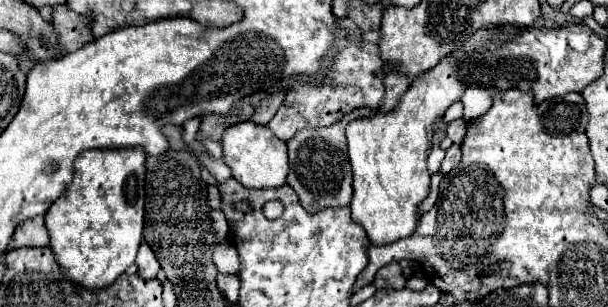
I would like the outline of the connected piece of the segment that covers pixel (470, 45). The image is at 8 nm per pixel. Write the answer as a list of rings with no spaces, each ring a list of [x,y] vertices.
[[[518,25],[480,29],[478,33],[474,33],[474,37],[470,37],[470,41],[466,41],[466,45],[462,45],[460,51],[452,53],[452,67],[446,63],[438,63],[434,69],[426,71],[422,79],[418,75],[392,113],[378,113],[368,119],[356,119],[346,127],[348,157],[353,172],[353,197],[350,203],[352,221],[356,225],[362,225],[372,245],[388,245],[414,233],[414,229],[418,227],[418,219],[438,199],[442,173],[438,171],[431,176],[430,189],[430,173],[426,167],[426,159],[432,149],[430,127],[438,117],[446,113],[452,103],[460,101],[466,89],[460,77],[460,55],[484,51],[490,43],[504,45],[512,41],[520,31],[522,27]]]

